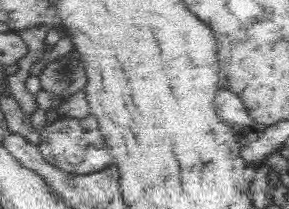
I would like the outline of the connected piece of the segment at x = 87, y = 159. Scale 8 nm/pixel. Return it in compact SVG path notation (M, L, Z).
M92 114L84 119L60 118L46 124L42 128L37 146L48 164L68 174L93 174L101 172L113 163L113 156L109 153L98 121Z

